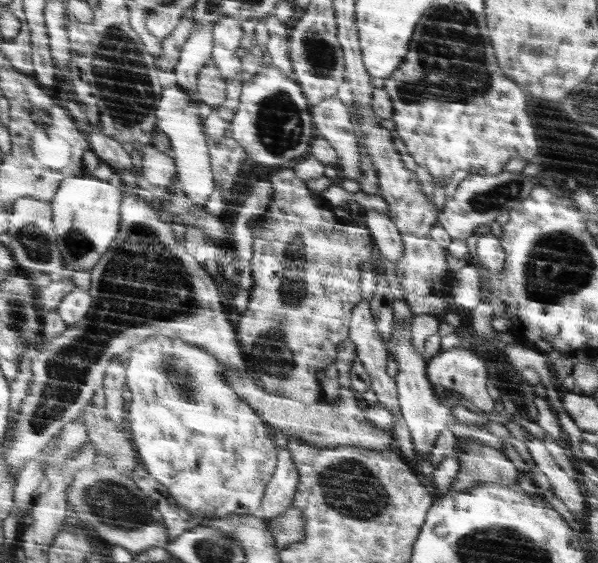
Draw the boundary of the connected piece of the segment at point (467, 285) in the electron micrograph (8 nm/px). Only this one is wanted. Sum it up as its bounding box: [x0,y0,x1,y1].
[451,264,480,310]

